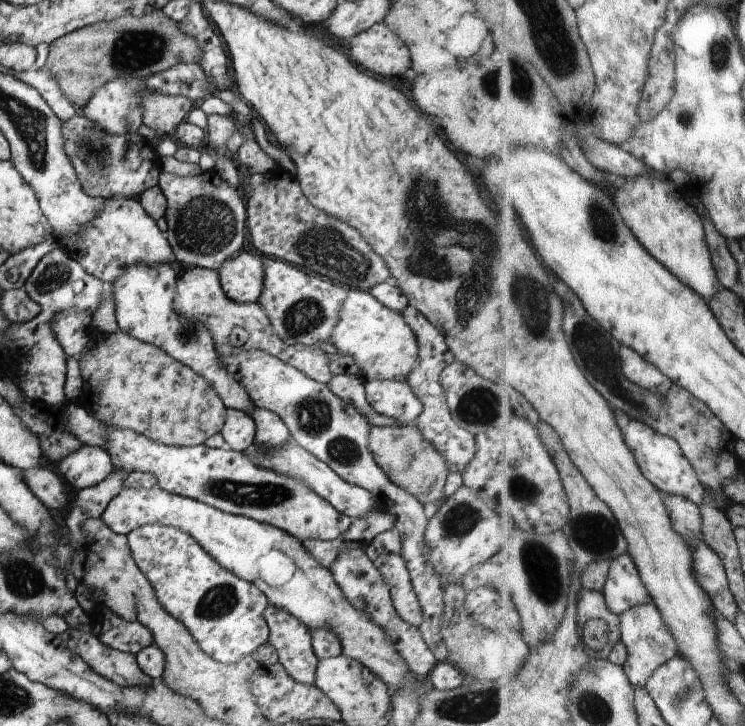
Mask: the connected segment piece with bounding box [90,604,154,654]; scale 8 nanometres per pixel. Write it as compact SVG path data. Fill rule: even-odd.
M97 605L90 616L91 633L103 645L125 653L136 654L154 644L153 634L141 622L128 622L106 605Z

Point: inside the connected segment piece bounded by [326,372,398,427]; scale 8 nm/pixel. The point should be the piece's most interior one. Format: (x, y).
(347, 386)

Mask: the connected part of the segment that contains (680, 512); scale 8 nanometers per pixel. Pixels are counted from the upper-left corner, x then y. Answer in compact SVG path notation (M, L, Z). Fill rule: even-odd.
M665 494L666 504L675 520L675 528L687 538L703 538L704 513L700 504L684 495Z

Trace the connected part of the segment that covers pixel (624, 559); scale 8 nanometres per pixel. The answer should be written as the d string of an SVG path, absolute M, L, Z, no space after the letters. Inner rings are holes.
M631 552L621 554L613 559L610 580L604 592L609 607L620 616L637 606L655 601L655 596L642 574L642 569Z

